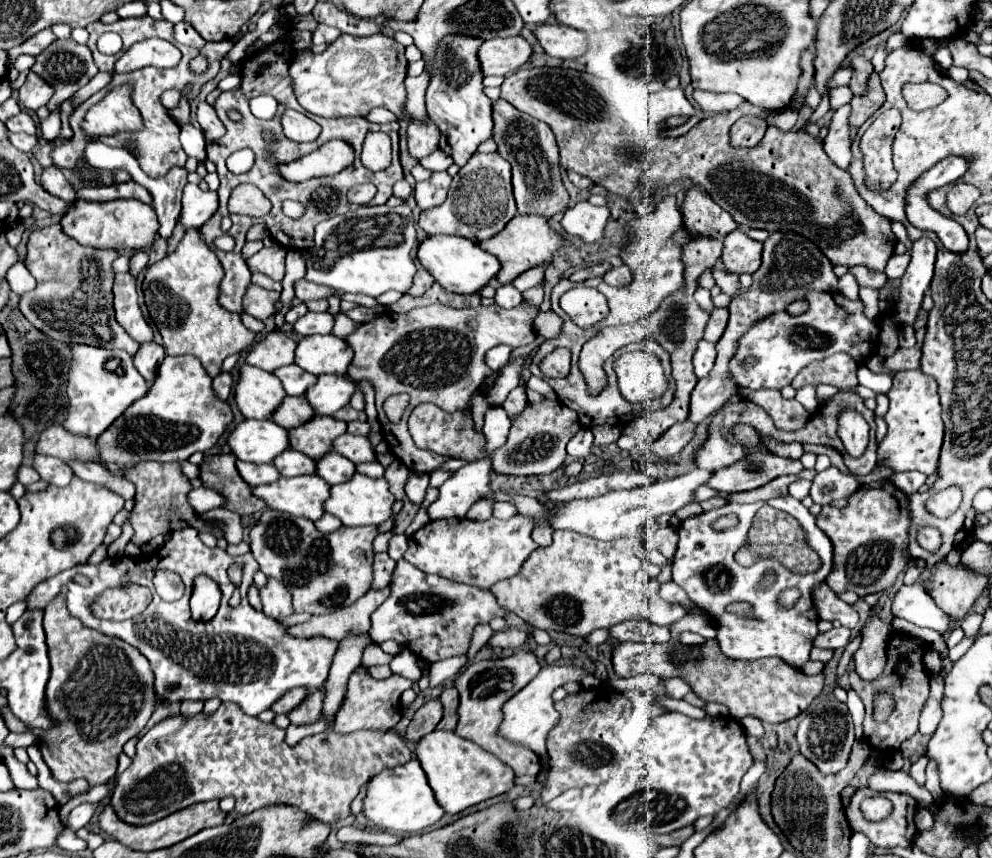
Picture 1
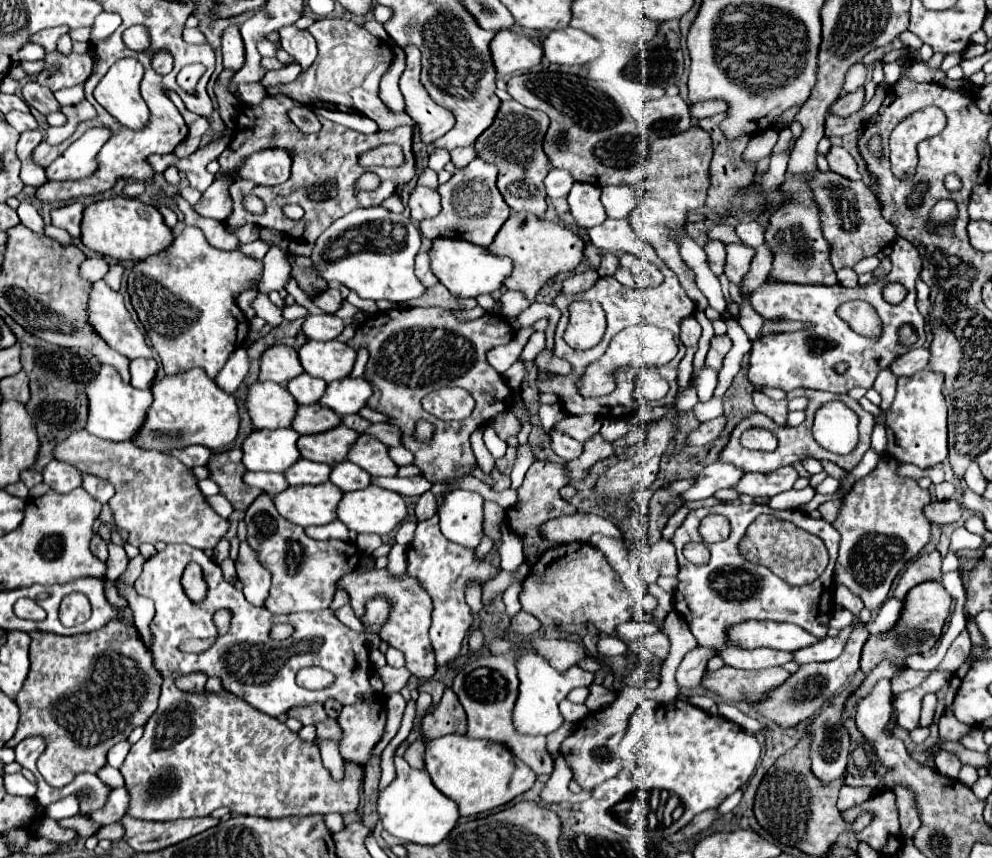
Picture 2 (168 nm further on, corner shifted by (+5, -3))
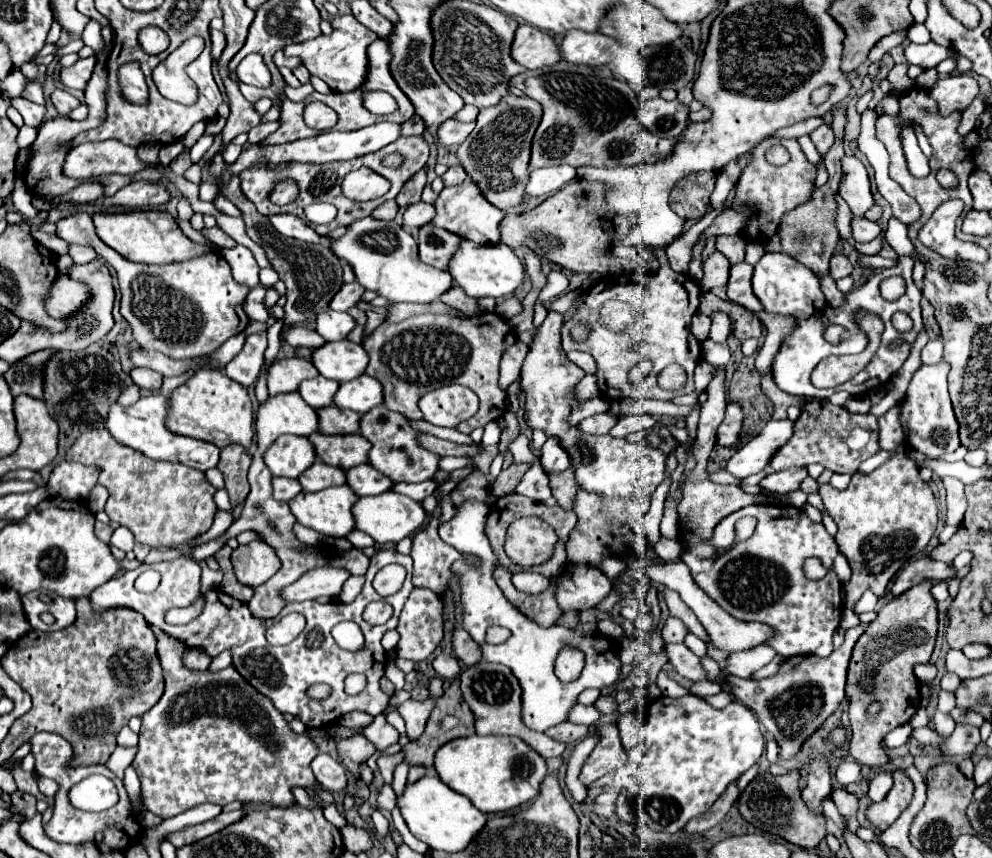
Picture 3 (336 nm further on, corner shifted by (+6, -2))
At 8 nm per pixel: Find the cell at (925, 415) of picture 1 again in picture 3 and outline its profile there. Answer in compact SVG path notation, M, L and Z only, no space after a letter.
M944 360L934 366L920 366L908 386L904 406L902 406L902 424L910 448L916 448L930 458L936 458L944 452L954 452L960 446L958 420L954 416L952 402L948 396L948 384L946 384L948 370L950 366Z

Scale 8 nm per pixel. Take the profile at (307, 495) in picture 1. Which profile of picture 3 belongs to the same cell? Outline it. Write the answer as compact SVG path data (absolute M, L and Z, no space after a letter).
M336 486L336 488L324 488L320 492L300 492L300 496L296 496L290 502L290 510L296 518L296 522L300 522L302 526L308 526L324 536L332 536L332 538L346 538L352 530L354 530L354 516L352 516L352 506L358 502L360 496L356 496L348 486Z

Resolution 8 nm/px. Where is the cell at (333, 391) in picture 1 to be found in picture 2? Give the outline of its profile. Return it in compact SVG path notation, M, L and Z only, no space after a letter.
M345 377L339 381L331 381L317 403L333 409L337 415L349 415L357 413L365 405L369 393L371 385L365 379Z

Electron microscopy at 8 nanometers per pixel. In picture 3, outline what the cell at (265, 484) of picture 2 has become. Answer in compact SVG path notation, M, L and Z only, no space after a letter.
M272 478L272 488L274 488L274 498L282 502L290 502L296 494L302 492L300 482L292 478Z

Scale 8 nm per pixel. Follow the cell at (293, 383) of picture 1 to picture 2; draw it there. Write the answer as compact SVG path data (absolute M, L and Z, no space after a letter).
M307 373L297 375L297 377L293 377L293 379L287 383L289 393L291 393L291 395L295 397L295 401L301 403L301 405L313 405L313 403L323 395L325 387L327 387L325 381L315 379L315 377L307 375Z

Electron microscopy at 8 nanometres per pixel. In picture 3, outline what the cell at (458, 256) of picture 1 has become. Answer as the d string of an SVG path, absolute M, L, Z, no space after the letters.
M464 240L464 246L460 246L460 252L456 252L456 258L452 258L452 262L448 264L448 272L452 274L454 282L472 298L510 296L524 282L522 260L506 244L482 246L482 244L474 244L470 240Z

